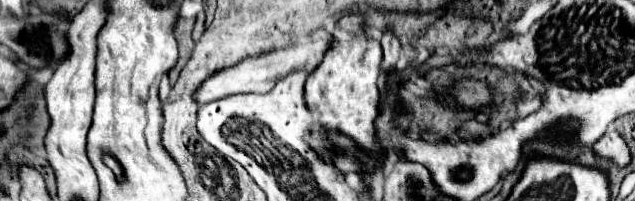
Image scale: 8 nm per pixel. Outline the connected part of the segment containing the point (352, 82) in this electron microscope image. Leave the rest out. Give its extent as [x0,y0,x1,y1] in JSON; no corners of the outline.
[304,16,384,166]

